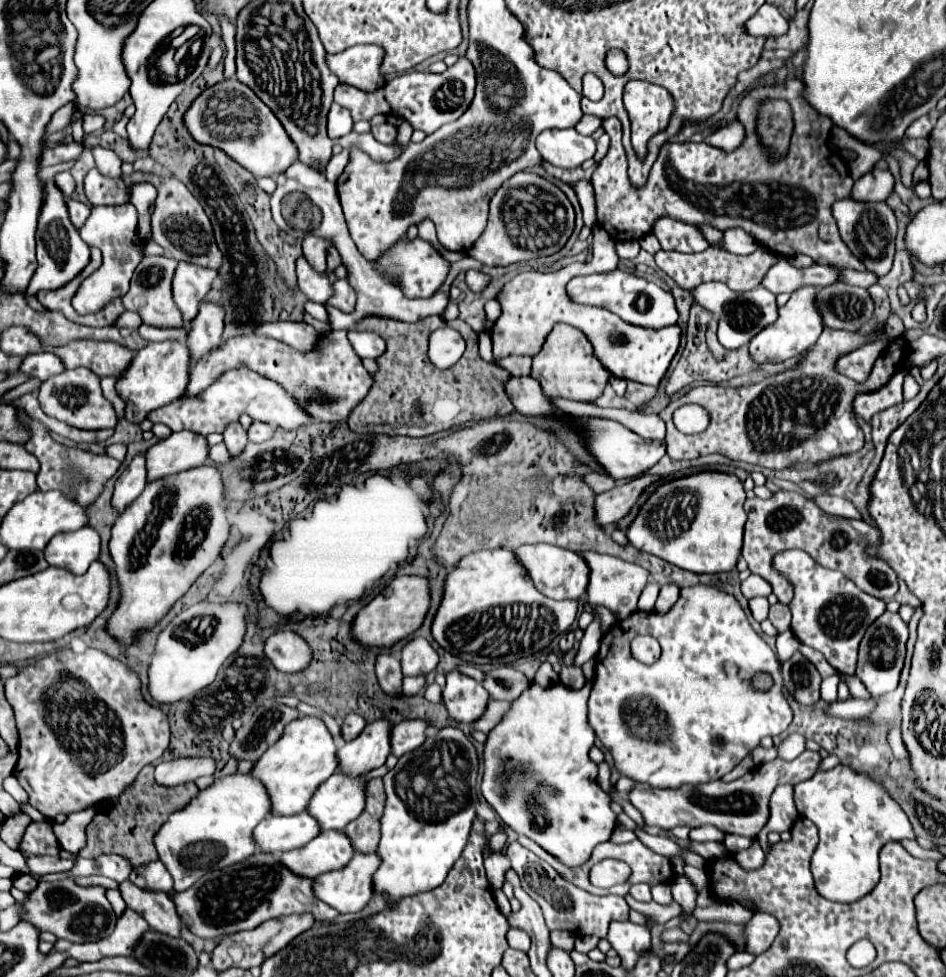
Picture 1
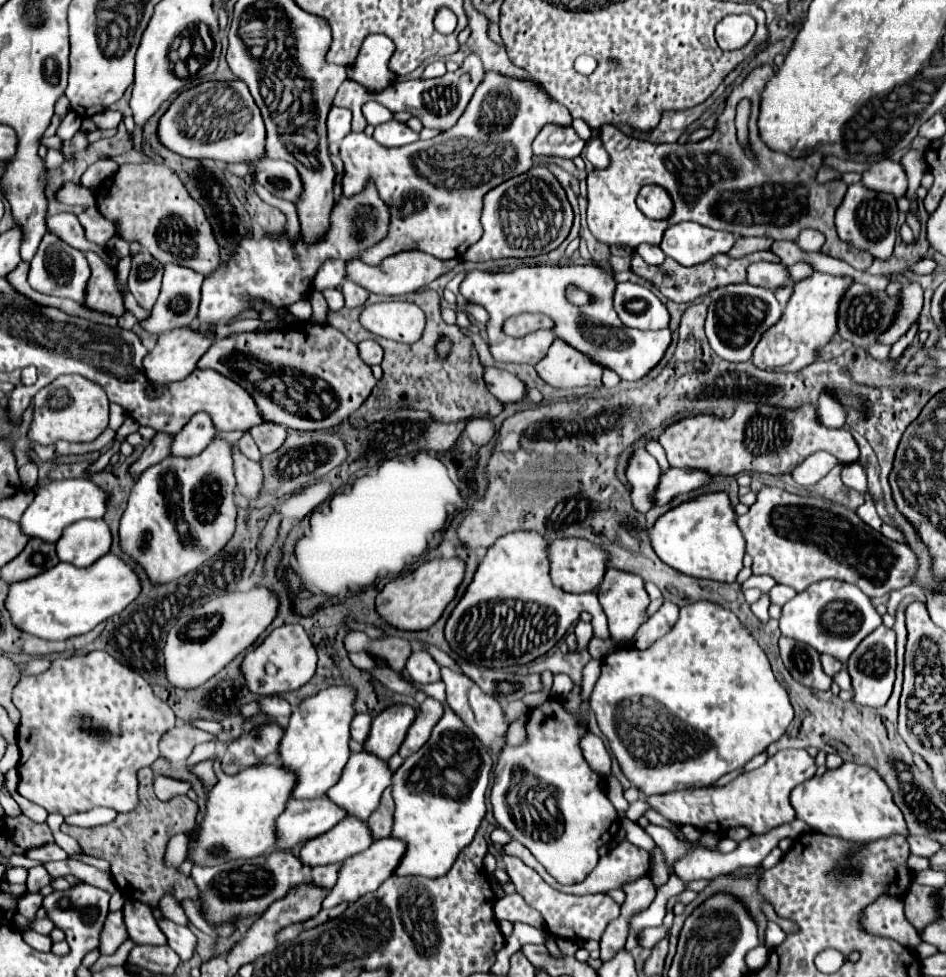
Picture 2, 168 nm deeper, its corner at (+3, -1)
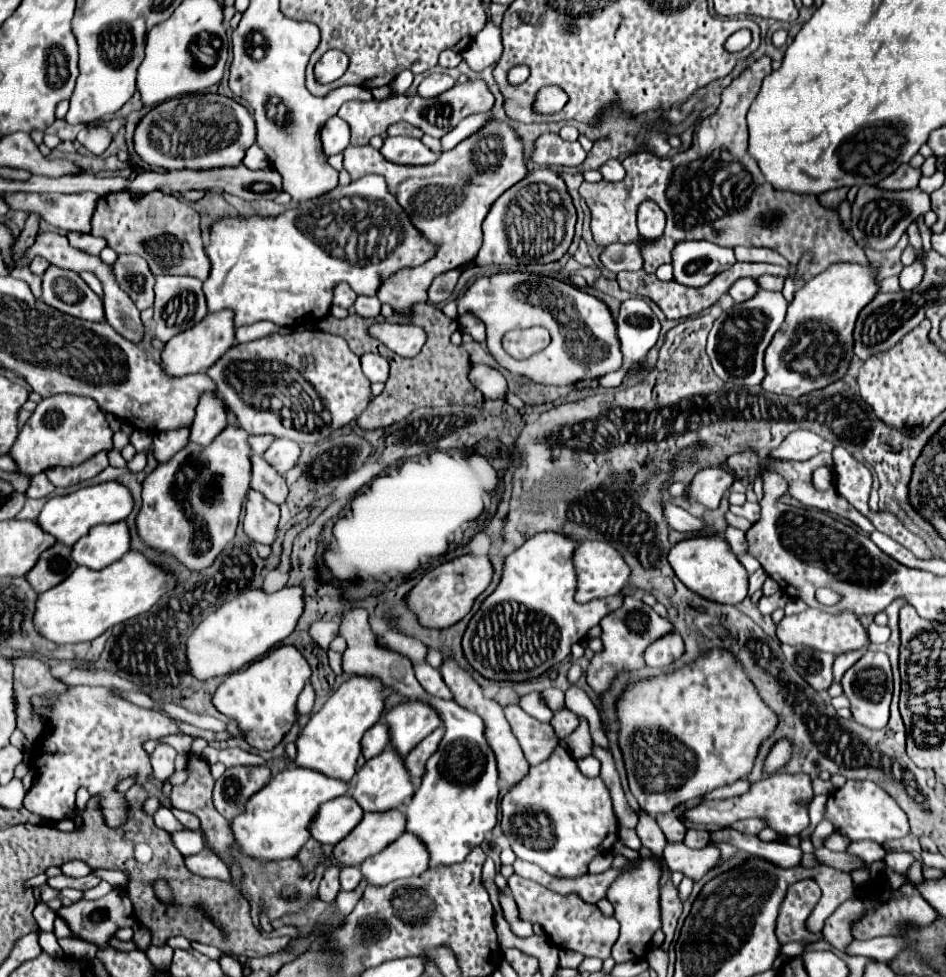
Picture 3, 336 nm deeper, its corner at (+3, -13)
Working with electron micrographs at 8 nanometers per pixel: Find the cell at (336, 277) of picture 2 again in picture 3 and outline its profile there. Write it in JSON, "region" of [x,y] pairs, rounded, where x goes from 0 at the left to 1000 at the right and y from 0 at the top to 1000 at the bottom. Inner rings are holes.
{"region":[[[358,290],[358,292],[354,294],[354,306],[352,306],[354,312],[369,316],[369,314],[373,314],[375,306],[377,306],[377,302],[371,298],[371,294],[369,294],[367,290]]]}

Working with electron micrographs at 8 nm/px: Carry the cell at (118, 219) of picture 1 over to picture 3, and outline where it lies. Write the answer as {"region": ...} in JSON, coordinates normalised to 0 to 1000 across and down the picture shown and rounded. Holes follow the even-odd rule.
{"region":[[[71,238],[71,245],[73,245],[75,253],[79,253],[84,257],[90,257],[94,261],[105,261],[107,255],[113,251],[111,245],[98,243],[96,238],[90,238],[90,241],[86,241],[86,238]]]}

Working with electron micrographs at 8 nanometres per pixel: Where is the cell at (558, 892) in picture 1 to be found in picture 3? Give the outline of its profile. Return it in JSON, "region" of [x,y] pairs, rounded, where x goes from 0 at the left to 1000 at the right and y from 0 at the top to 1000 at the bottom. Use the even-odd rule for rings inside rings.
{"region":[[[540,896],[536,900],[538,910],[549,926],[549,937],[553,943],[561,943],[574,949],[578,959],[589,967],[591,971],[612,973],[621,980],[633,980],[642,982],[646,977],[646,969],[652,963],[654,947],[650,939],[640,939],[629,926],[618,924],[612,916],[589,916],[580,910],[576,910],[570,904],[563,904],[559,900],[553,900],[549,896]]]}

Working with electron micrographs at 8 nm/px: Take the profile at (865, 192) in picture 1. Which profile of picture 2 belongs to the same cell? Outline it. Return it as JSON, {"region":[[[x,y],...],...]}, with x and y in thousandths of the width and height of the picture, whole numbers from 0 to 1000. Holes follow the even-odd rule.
{"region":[[[931,163],[923,167],[914,177],[910,187],[921,195],[936,195],[944,202],[952,202],[959,195],[959,181],[950,167]]]}

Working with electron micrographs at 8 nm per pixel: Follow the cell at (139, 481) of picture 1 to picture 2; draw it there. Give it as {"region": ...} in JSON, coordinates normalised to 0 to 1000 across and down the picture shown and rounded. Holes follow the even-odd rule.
{"region":[[[166,443],[162,447],[162,451],[158,453],[158,458],[153,458],[153,462],[149,464],[149,468],[136,478],[136,486],[141,490],[145,490],[158,476],[164,476],[168,472],[172,472],[179,466],[179,455],[181,455],[181,445],[177,443]]]}

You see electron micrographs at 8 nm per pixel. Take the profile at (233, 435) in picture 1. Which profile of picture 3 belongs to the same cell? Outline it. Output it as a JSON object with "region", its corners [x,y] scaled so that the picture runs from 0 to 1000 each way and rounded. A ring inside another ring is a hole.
{"region":[[[263,503],[259,517],[259,546],[278,558],[289,558],[293,552],[295,519],[282,513],[276,505]]]}

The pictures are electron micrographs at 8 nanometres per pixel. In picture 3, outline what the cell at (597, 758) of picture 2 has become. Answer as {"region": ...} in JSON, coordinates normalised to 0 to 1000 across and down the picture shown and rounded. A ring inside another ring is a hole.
{"region":[[[618,775],[618,777],[612,779],[612,787],[621,795],[631,795],[633,793],[633,787],[635,787],[635,781],[629,775]]]}

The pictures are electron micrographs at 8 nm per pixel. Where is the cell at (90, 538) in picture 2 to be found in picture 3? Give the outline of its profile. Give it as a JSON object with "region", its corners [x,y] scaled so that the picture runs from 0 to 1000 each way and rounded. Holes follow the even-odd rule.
{"region":[[[132,533],[103,537],[77,558],[77,572],[94,582],[109,582],[138,564],[138,546]]]}

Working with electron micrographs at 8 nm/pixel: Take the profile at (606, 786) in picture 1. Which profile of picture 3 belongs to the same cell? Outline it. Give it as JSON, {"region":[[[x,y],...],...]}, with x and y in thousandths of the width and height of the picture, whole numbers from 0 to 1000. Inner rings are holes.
{"region":[[[705,863],[701,873],[707,892],[720,892],[722,896],[739,902],[754,885],[761,881],[761,871],[757,868],[728,869],[722,863]]]}

